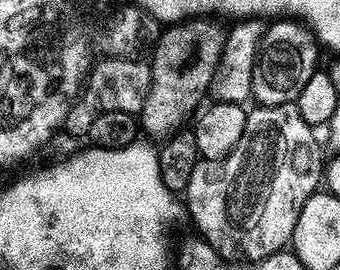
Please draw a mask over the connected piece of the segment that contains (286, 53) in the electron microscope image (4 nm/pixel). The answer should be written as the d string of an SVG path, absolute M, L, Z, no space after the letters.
M280 17L267 24L264 36L260 42L260 52L256 54L256 64L254 65L254 79L252 81L252 99L257 104L273 107L283 103L295 103L298 93L302 93L302 85L310 81L310 77L318 70L316 63L320 59L321 48L318 40L312 33L311 27L303 22L291 17Z

